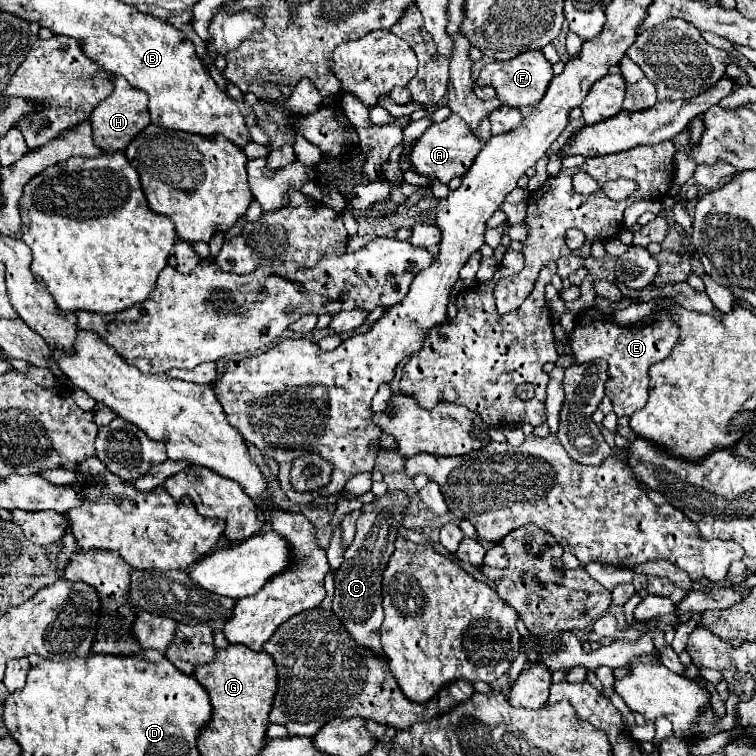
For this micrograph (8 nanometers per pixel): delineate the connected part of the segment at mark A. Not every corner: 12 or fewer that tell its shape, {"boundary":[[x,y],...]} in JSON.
{"boundary":[[457,114],[425,130],[411,168],[449,184],[485,144]]}

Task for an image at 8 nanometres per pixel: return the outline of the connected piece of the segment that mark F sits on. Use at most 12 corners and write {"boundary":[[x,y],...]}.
{"boundary":[[541,50],[489,62],[477,82],[503,104],[537,106],[551,62]]}

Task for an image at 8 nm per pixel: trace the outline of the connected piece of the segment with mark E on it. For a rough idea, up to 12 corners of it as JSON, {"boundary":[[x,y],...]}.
{"boundary":[[591,306],[569,334],[575,364],[609,362],[617,416],[647,404],[651,364],[679,324],[651,312],[623,326]]}

